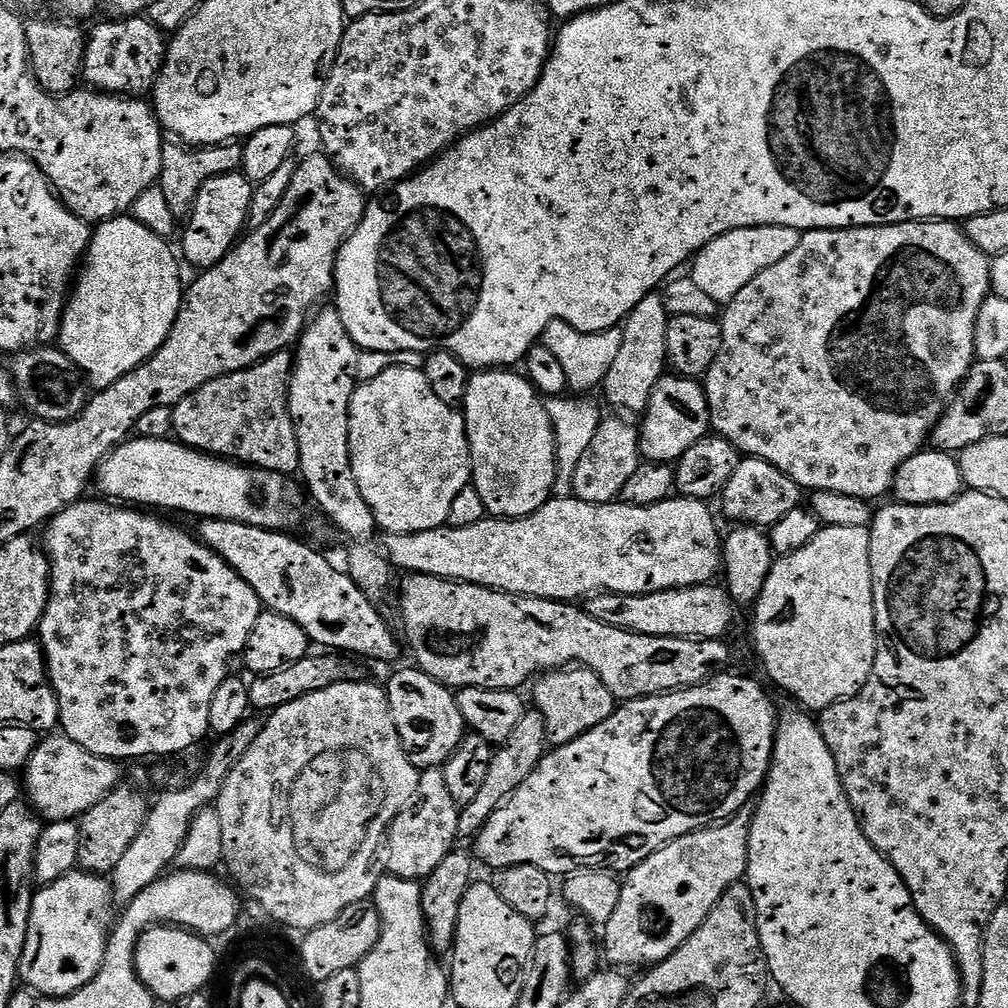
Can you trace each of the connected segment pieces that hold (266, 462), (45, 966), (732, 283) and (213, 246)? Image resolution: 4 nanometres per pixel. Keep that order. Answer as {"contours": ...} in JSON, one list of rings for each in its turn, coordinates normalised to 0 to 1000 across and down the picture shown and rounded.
{"contours":[[[[283,347],[273,349],[270,353],[265,353],[246,365],[204,379],[204,383],[192,387],[171,405],[171,428],[174,436],[184,440],[186,444],[193,444],[194,447],[205,448],[208,452],[217,452],[224,456],[237,458],[258,468],[277,468],[283,474],[297,469],[296,435],[286,402],[286,388],[290,378],[291,364],[291,350]]],[[[73,863],[53,877],[43,878],[32,891],[26,938],[20,951],[20,972],[42,988],[68,988],[85,978],[97,966],[107,947],[107,931],[113,920],[113,890],[110,876],[91,865]]],[[[780,224],[724,228],[705,238],[695,250],[690,251],[685,262],[685,277],[692,280],[694,287],[704,292],[704,296],[712,300],[724,299],[732,292],[732,288],[736,288],[736,284],[748,280],[756,268],[764,268],[768,260],[776,260],[784,248],[793,244],[795,233],[795,227]]],[[[241,170],[229,171],[228,173],[220,173],[216,177],[208,177],[208,181],[204,181],[204,185],[200,185],[200,188],[196,188],[196,196],[192,200],[190,210],[185,215],[184,224],[181,226],[181,234],[183,230],[183,254],[182,257],[194,265],[194,268],[211,266],[216,260],[220,260],[220,256],[224,256],[224,252],[234,245],[236,239],[243,233],[244,223],[246,220],[246,209],[250,203],[250,188],[252,184]]]]}

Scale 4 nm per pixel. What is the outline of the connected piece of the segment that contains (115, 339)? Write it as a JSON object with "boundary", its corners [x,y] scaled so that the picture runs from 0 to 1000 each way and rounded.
{"boundary":[[[130,212],[94,223],[87,252],[63,303],[63,316],[60,319],[58,330],[59,344],[79,364],[92,386],[109,383],[117,375],[129,371],[139,361],[144,361],[159,346],[161,339],[165,339],[177,315],[185,285],[184,279],[179,279],[180,259],[177,254],[175,259],[167,242],[170,241],[164,235],[137,220]]]}

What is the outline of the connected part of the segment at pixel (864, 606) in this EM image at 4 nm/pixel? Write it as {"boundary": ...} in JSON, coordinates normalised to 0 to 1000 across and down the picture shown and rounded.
{"boundary":[[[817,522],[796,546],[767,559],[746,607],[746,635],[762,671],[791,694],[795,703],[813,708],[832,694],[849,690],[865,671],[869,652],[867,581],[863,565],[863,527],[851,522]]]}

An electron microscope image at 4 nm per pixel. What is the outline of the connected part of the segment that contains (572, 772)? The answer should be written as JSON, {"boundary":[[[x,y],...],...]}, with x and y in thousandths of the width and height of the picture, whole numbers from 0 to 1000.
{"boundary":[[[715,669],[698,679],[690,679],[688,683],[672,683],[669,687],[658,687],[655,690],[642,690],[636,694],[621,694],[612,701],[611,706],[601,712],[589,724],[577,728],[572,734],[563,738],[549,741],[538,752],[538,756],[514,780],[514,784],[506,793],[497,798],[490,808],[486,808],[486,815],[478,819],[470,834],[470,849],[484,860],[484,863],[509,861],[510,859],[534,859],[534,863],[543,865],[549,871],[559,871],[564,865],[572,865],[578,861],[603,861],[612,867],[621,867],[631,857],[645,847],[661,839],[666,833],[677,831],[681,827],[690,825],[707,817],[726,813],[735,802],[743,801],[742,793],[749,791],[757,783],[762,773],[762,761],[766,759],[766,737],[770,734],[772,705],[766,690],[750,675],[742,671],[726,671]]]}

